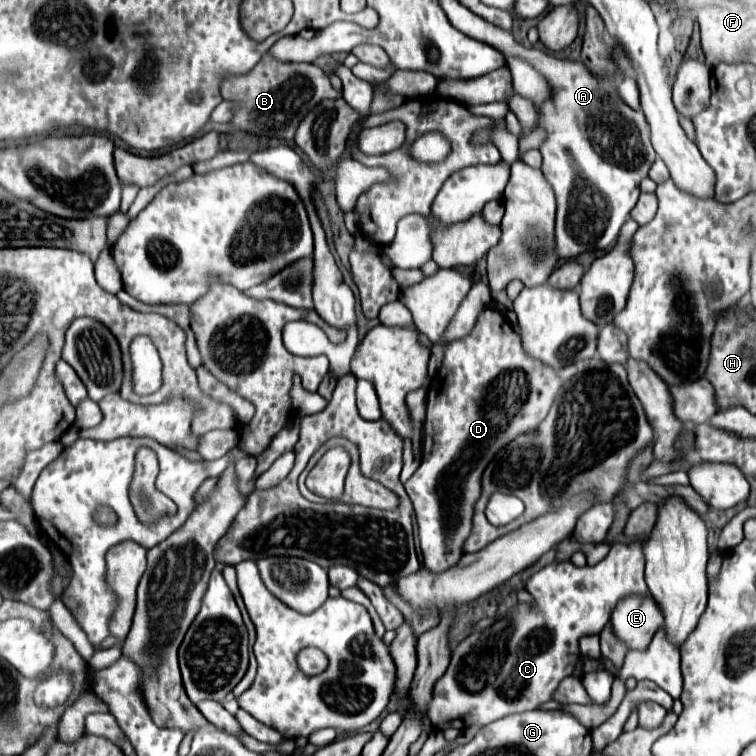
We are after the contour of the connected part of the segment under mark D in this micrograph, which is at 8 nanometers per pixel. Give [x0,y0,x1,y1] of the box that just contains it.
[405,308,561,572]

